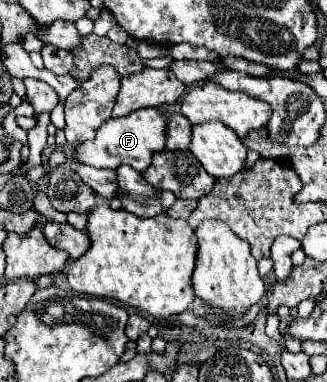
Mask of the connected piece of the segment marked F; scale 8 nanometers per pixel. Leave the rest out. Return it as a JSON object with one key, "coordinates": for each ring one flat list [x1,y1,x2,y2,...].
{"coordinates":[[156,107,138,109,126,117,108,119,106,123,102,123,102,127,98,129,98,133,92,141,80,143,76,147,74,157,80,163,100,167,100,169,102,167,116,169,118,165,126,163,142,173,150,165,150,157,158,151,164,151,164,147,166,147,166,123,168,123,168,117]]}

